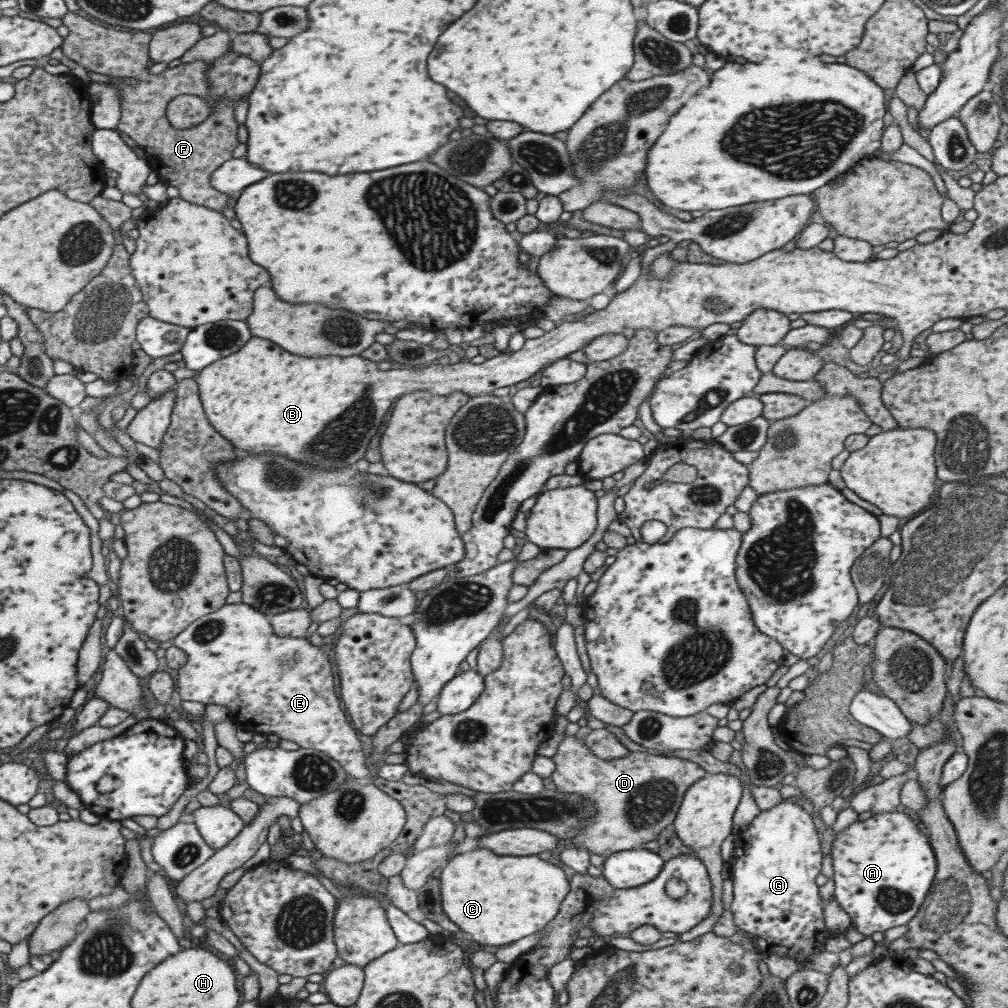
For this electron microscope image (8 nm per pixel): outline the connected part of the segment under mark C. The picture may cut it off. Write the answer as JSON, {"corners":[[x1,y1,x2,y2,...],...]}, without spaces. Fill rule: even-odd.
{"corners":[[476,848,451,857,440,869,440,905,445,916,479,945,509,944,539,932,557,914,569,885,563,870,547,863,546,855,497,856,486,848]]}

